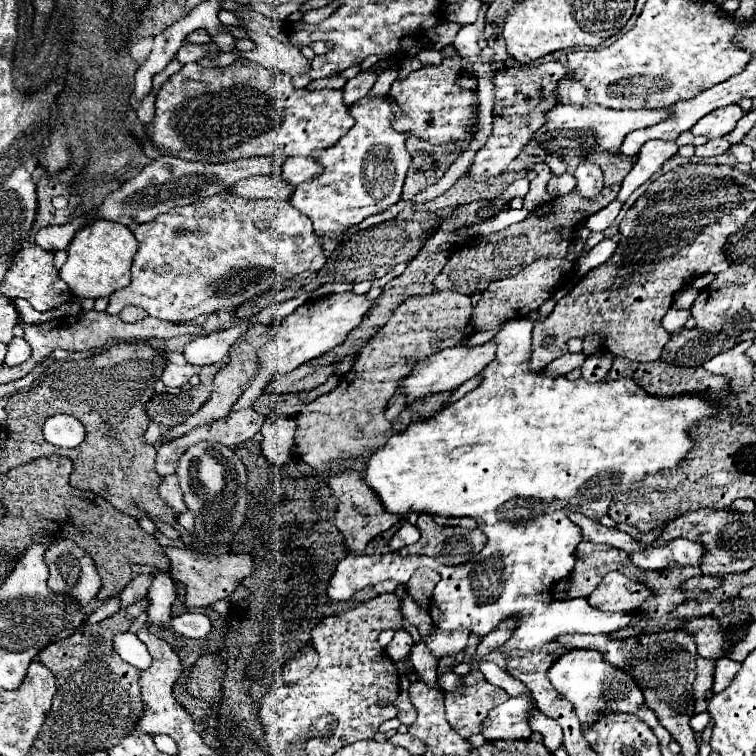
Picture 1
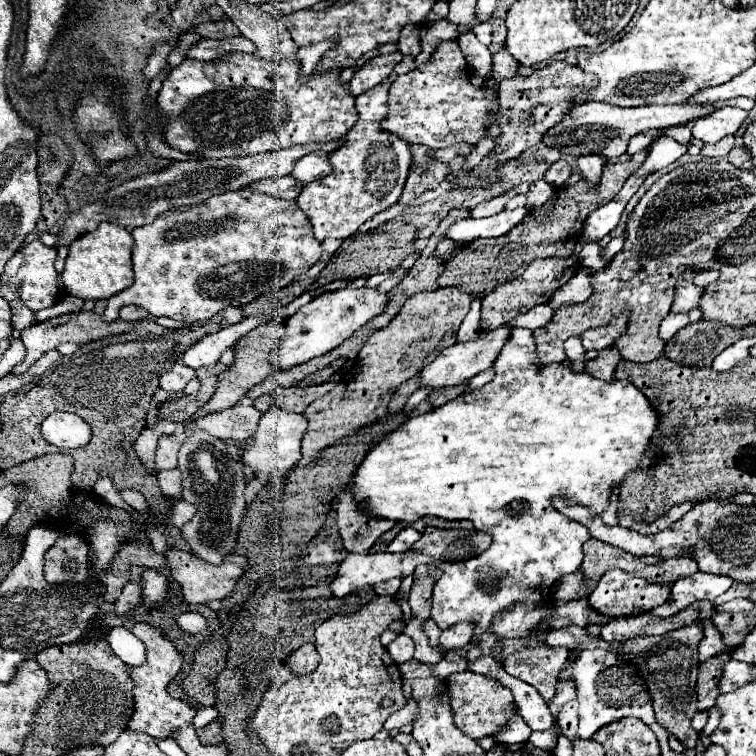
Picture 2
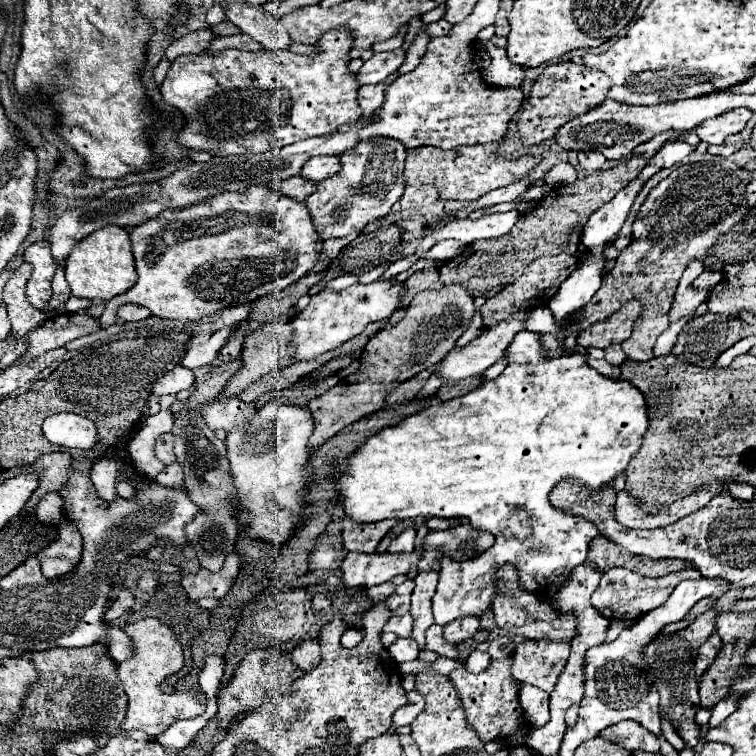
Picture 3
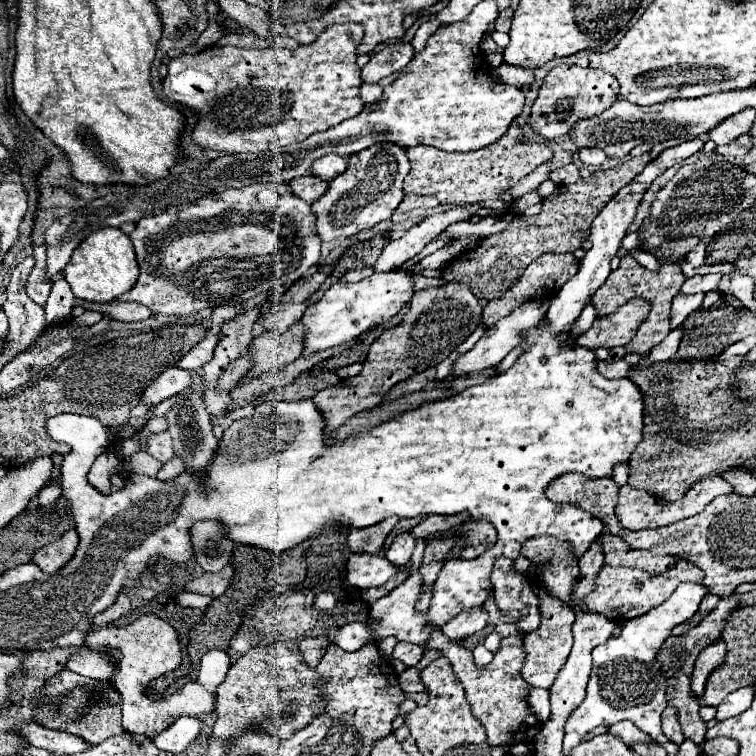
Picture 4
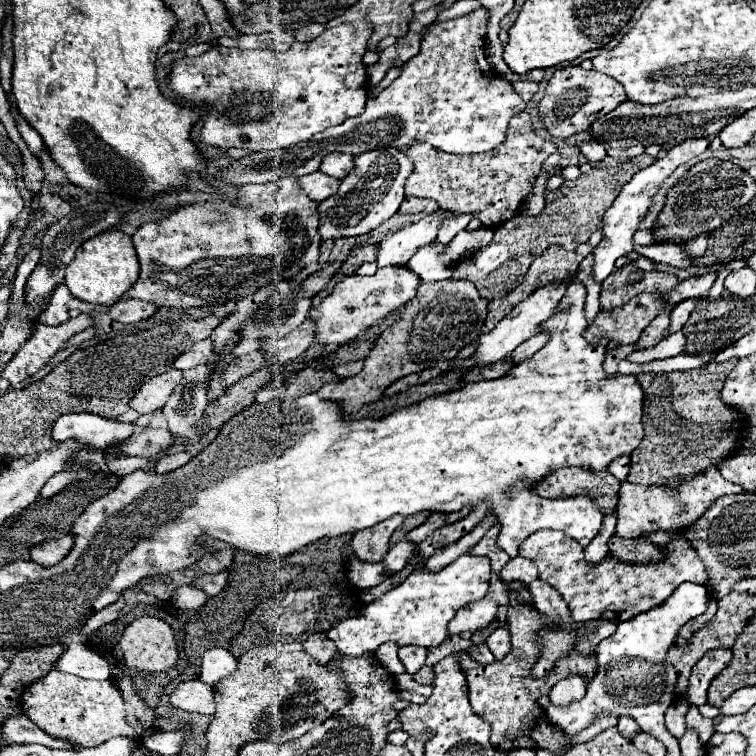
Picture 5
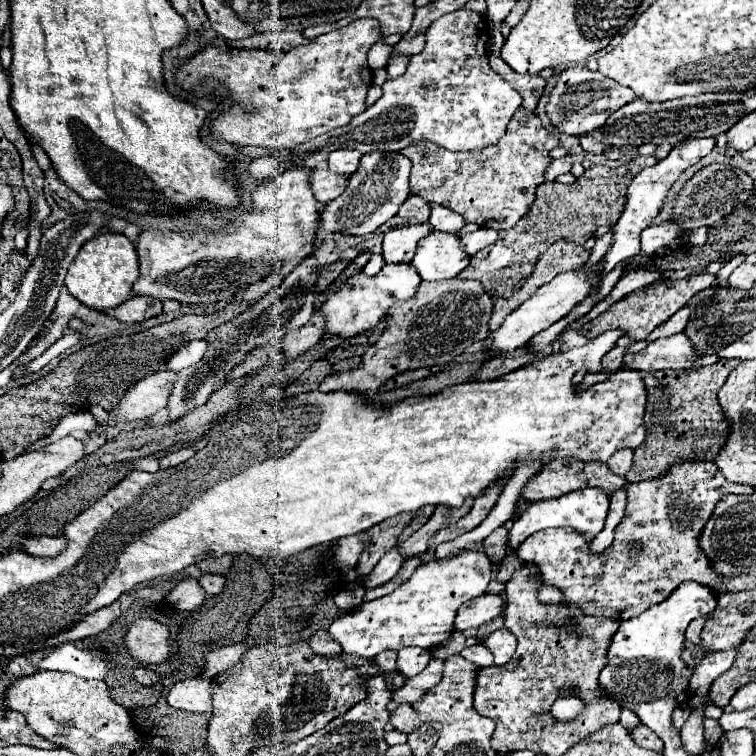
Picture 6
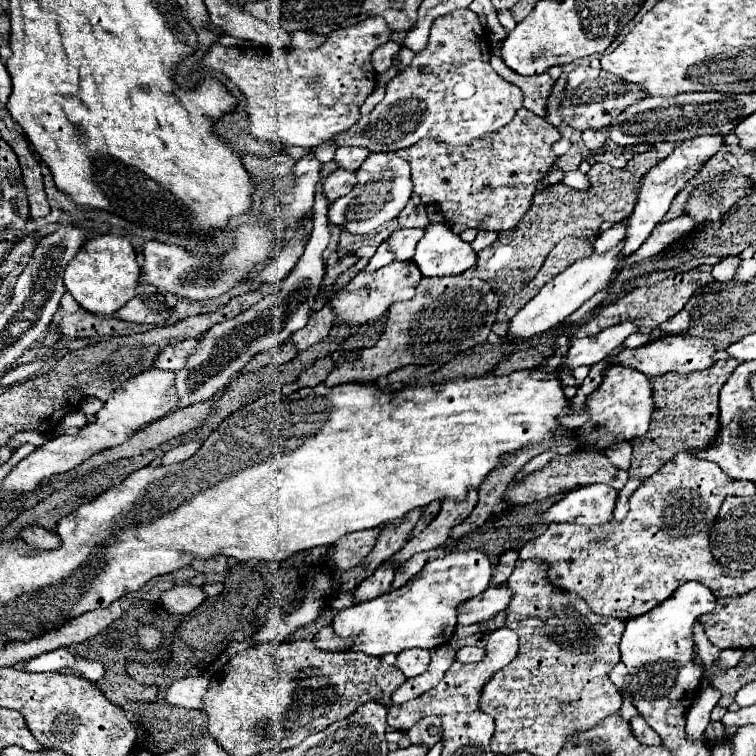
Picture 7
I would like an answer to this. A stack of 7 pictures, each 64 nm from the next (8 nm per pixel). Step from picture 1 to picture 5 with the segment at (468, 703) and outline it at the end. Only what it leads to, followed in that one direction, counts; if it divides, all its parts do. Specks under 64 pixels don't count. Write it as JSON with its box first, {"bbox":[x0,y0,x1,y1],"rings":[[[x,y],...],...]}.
{"bbox":[454,594,596,754],"rings":[[[512,594],[510,596],[510,608],[508,608],[508,626],[510,626],[510,652],[504,660],[496,660],[488,666],[482,666],[474,660],[470,660],[466,650],[454,652],[458,656],[458,666],[466,676],[468,682],[468,698],[472,704],[472,710],[488,720],[492,724],[492,736],[490,742],[496,750],[512,750],[512,748],[546,748],[552,752],[564,754],[566,750],[566,740],[562,732],[554,732],[550,728],[550,722],[546,720],[546,714],[540,712],[540,706],[536,704],[540,694],[548,694],[550,688],[556,684],[556,680],[562,680],[570,674],[582,674],[590,680],[596,670],[596,658],[594,654],[590,658],[584,658],[580,654],[570,652],[560,664],[550,672],[550,676],[540,682],[530,678],[530,668],[538,658],[538,648],[534,644],[536,632],[544,626],[544,620],[538,610],[532,610],[528,606],[522,606],[520,600]]]}

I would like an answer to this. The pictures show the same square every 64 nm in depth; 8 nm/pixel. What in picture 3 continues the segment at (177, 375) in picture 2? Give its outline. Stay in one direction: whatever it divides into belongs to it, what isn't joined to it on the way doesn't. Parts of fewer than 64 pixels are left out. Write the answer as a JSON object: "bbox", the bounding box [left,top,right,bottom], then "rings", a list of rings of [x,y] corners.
{"bbox":[152,366,194,396],"rings":[[[176,366],[174,370],[166,372],[152,388],[154,394],[162,396],[162,394],[178,394],[186,388],[190,388],[194,382],[194,372],[184,368],[184,366]]]}

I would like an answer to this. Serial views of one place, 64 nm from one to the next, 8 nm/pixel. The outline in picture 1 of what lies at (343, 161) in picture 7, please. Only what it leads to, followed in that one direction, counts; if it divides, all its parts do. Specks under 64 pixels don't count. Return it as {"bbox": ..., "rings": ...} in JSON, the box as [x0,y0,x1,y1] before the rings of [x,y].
{"bbox":[280,158,320,184],"rings":[[[286,158],[286,162],[280,168],[280,178],[284,178],[288,184],[300,184],[300,182],[308,182],[312,180],[318,172],[320,172],[320,164],[316,164],[316,160],[310,158]]]}

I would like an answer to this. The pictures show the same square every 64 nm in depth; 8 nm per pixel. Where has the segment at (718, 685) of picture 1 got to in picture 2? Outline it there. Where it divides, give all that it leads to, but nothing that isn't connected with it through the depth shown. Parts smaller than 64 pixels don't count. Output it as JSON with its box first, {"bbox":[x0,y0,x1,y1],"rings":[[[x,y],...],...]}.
{"bbox":[718,660,752,692],"rings":[[[728,660],[724,666],[722,666],[722,676],[720,676],[720,682],[718,682],[718,692],[730,692],[730,690],[736,690],[738,686],[744,686],[742,682],[750,682],[752,680],[752,666],[750,664],[744,664],[744,662],[738,662],[738,660]]]}

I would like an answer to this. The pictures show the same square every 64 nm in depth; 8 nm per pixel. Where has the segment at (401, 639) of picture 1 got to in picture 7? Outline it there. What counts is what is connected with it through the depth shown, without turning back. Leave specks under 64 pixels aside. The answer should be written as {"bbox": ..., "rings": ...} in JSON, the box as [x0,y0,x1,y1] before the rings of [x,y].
{"bbox":[396,648,430,678],"rings":[[[408,648],[400,652],[396,660],[396,666],[402,670],[406,678],[422,674],[428,668],[428,664],[430,664],[430,652],[422,648]]]}

